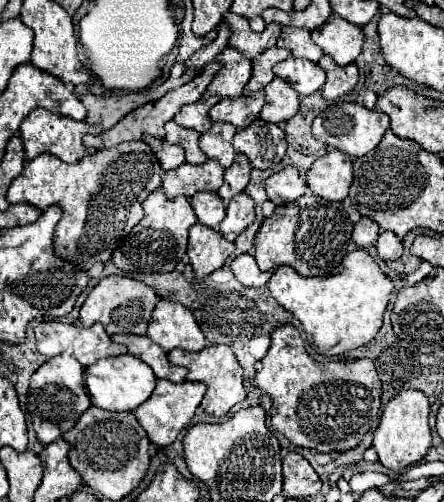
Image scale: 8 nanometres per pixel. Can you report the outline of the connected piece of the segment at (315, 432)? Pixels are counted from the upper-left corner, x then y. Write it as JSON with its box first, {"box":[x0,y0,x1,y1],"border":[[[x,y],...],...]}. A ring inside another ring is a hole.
{"box":[255,324,383,452],"border":[[[283,324],[275,328],[275,332],[271,334],[271,346],[261,364],[263,364],[261,370],[257,370],[255,374],[255,386],[271,396],[273,400],[271,426],[273,430],[281,432],[291,444],[317,452],[331,452],[331,450],[345,452],[355,448],[363,440],[363,436],[371,430],[371,426],[377,422],[383,388],[375,364],[369,358],[359,358],[353,362],[345,360],[325,362],[325,364],[315,362],[307,354],[299,330],[293,324]]]}

